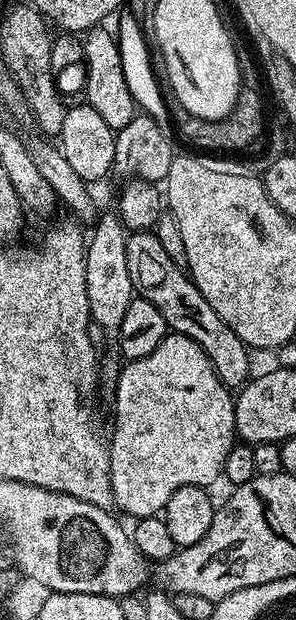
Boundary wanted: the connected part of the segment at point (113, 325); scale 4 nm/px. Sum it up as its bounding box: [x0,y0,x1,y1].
[85,212,135,331]

